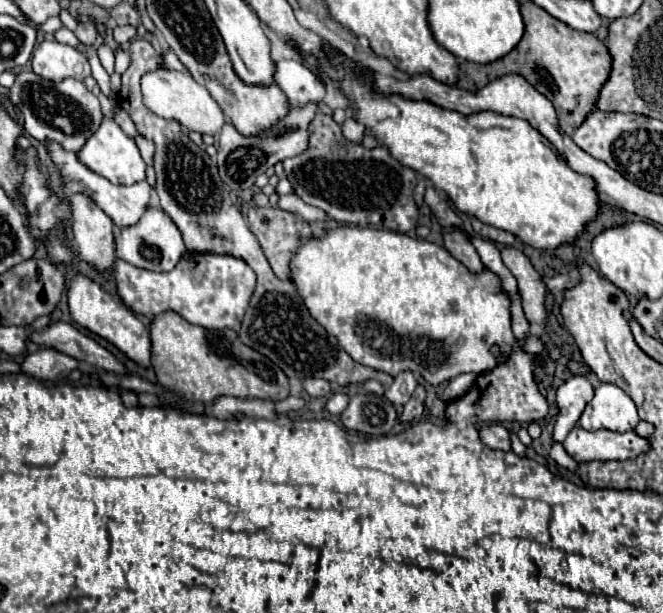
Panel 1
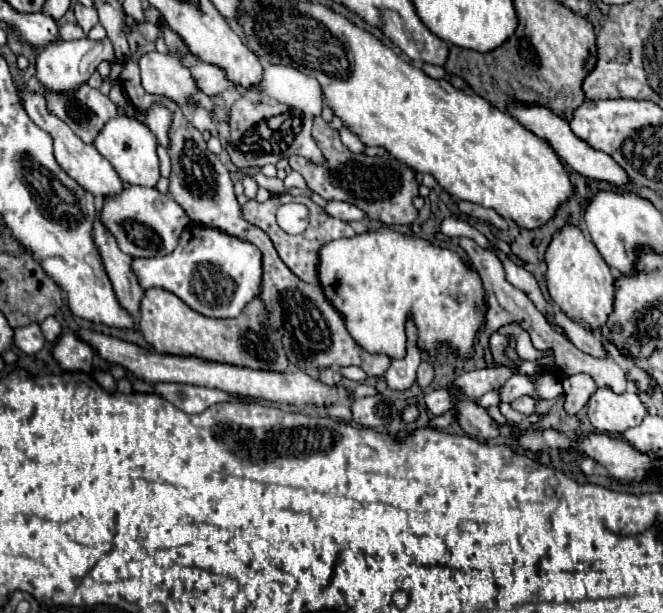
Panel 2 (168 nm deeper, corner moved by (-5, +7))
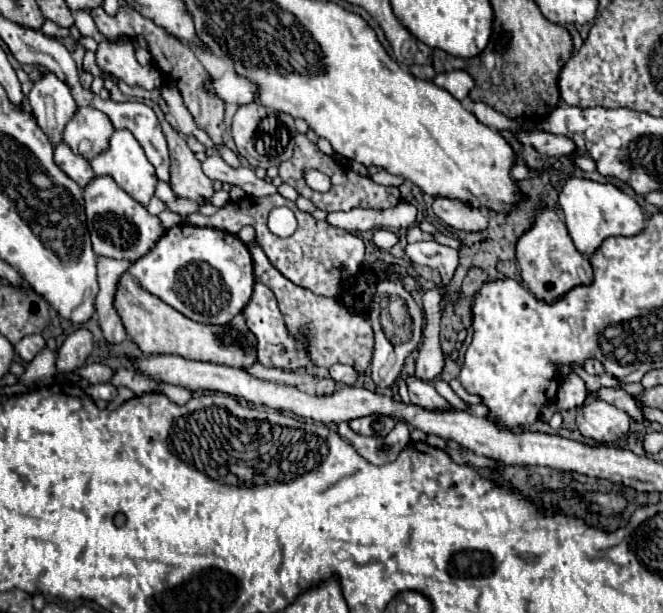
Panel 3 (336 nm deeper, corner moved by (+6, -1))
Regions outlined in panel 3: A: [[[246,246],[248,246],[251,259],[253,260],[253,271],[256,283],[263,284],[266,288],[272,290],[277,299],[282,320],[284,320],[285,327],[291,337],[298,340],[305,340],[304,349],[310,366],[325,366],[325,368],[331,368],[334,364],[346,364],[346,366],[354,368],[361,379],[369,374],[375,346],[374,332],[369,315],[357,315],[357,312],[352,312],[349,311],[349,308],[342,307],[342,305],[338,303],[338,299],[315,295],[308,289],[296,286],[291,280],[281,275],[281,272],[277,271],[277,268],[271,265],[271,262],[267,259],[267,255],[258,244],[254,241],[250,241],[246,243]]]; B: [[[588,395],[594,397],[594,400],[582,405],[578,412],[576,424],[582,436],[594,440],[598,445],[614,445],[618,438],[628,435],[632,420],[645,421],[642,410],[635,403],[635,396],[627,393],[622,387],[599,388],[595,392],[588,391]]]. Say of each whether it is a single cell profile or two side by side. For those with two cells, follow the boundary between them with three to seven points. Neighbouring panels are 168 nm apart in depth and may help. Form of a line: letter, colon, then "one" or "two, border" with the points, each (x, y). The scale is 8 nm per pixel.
A: one
B: two, border (594, 399), (598, 398), (612, 403), (622, 409), (632, 419)

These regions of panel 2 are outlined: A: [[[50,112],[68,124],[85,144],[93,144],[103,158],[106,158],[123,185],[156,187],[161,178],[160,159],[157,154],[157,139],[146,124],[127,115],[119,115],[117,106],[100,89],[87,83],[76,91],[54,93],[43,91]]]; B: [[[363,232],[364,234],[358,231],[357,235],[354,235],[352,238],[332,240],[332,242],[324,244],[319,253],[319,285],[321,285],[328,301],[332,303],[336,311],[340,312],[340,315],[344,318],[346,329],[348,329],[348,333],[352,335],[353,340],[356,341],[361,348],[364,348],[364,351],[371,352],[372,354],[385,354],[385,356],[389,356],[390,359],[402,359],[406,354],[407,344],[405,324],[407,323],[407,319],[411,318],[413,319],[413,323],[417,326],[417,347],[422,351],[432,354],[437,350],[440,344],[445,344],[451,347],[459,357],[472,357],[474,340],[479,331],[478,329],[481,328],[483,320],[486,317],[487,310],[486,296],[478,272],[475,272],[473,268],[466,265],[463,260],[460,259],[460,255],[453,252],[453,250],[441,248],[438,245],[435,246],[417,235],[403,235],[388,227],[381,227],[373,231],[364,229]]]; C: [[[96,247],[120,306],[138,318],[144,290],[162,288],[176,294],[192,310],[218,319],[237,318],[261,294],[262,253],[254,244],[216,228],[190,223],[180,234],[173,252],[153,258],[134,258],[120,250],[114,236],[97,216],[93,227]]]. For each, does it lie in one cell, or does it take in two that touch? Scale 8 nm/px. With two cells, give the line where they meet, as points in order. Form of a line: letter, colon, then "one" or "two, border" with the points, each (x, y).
A: two, border (118, 115), (113, 117), (97, 133), (93, 143)
B: one
C: two, border (133, 259), (131, 261), (131, 268), (143, 290)

